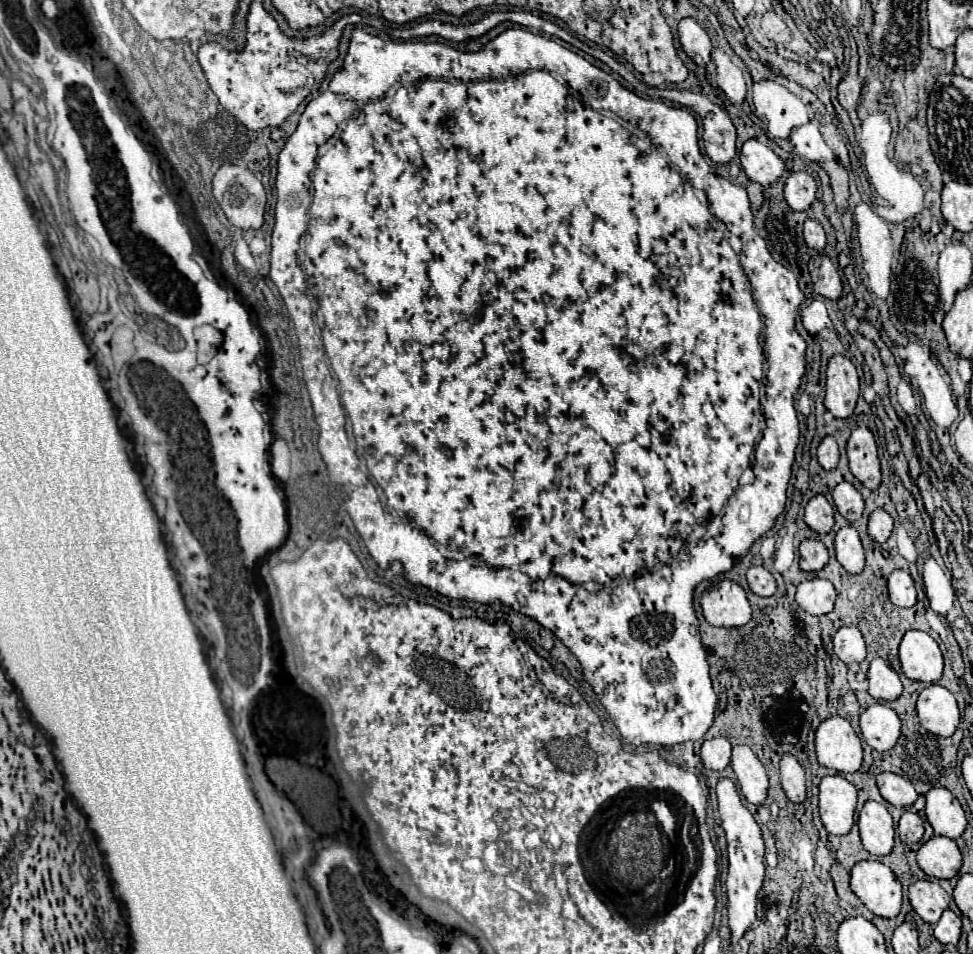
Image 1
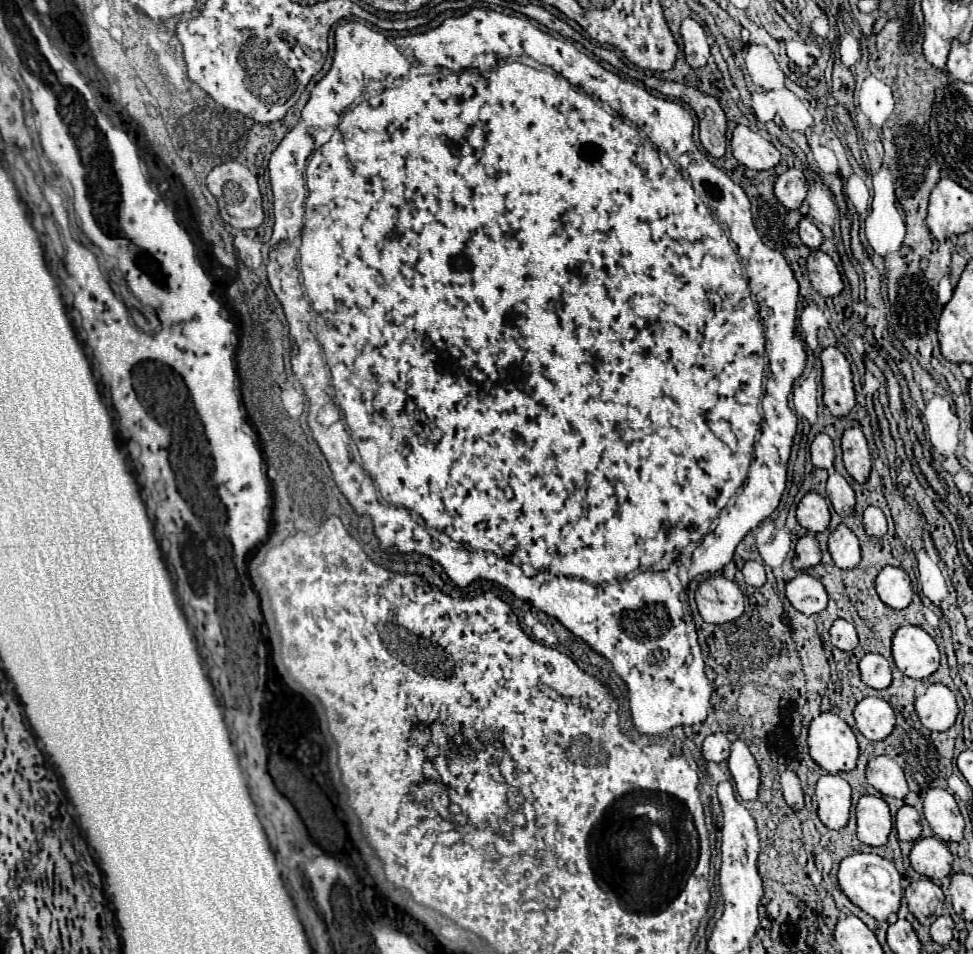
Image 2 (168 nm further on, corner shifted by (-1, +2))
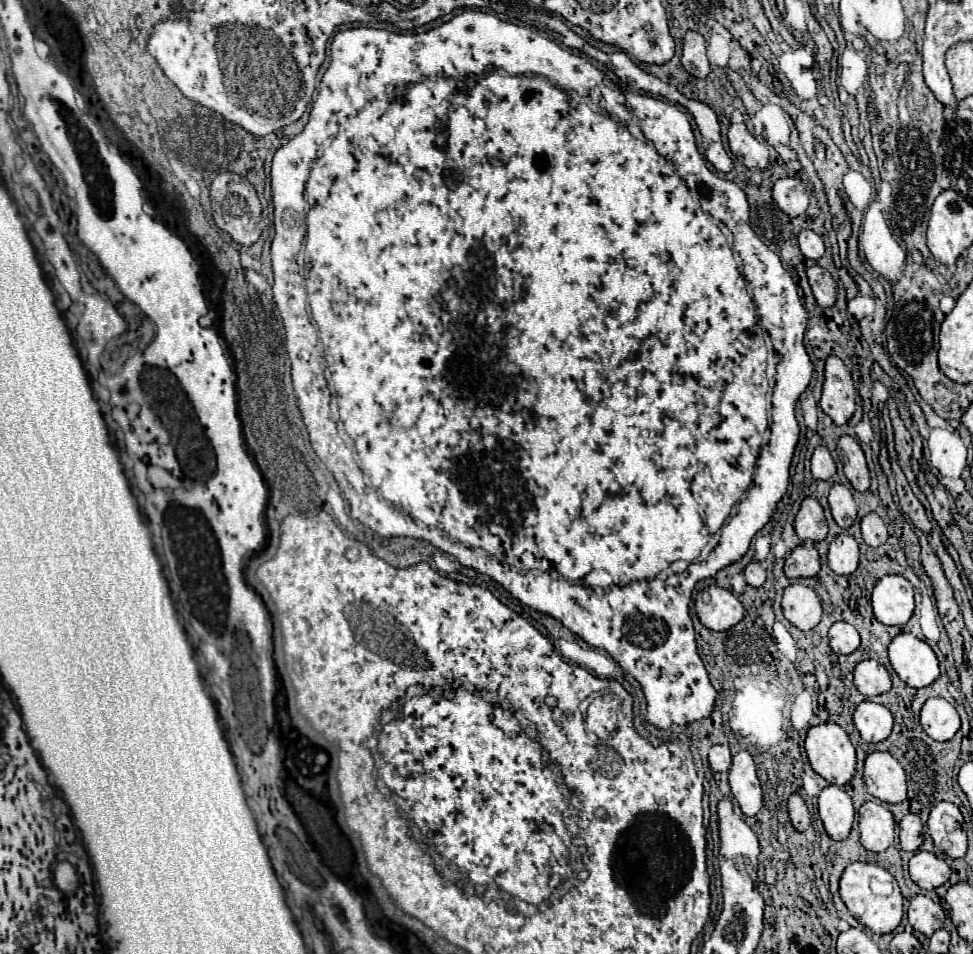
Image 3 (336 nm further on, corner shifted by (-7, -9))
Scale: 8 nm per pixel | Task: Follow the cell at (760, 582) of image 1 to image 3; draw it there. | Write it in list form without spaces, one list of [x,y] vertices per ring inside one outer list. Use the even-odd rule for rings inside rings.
[[[758,562],[748,564],[746,570],[744,570],[744,576],[746,576],[748,584],[754,586],[754,588],[760,588],[766,582],[766,572],[764,572],[764,568]]]

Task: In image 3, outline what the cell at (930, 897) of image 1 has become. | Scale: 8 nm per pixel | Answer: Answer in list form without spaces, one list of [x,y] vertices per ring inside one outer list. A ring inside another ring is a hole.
[[[918,894],[910,900],[908,922],[914,926],[916,932],[932,936],[936,930],[940,930],[944,926],[944,920],[946,920],[946,914],[944,914],[942,906],[938,902],[934,902],[932,898]]]

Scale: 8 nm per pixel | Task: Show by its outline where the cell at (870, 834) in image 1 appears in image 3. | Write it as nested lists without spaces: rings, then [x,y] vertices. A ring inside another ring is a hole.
[[[864,802],[860,808],[860,842],[870,852],[884,852],[894,842],[894,816],[882,802]]]

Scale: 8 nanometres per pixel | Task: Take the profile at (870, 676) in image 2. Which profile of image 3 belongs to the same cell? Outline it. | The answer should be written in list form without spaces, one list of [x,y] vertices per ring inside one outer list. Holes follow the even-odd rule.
[[[864,660],[854,670],[854,684],[864,696],[872,698],[888,692],[892,688],[892,678],[880,662]]]

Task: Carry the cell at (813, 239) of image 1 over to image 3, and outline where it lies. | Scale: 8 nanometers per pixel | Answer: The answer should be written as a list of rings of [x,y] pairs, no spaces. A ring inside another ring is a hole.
[[[802,230],[802,232],[798,234],[798,246],[800,246],[800,250],[802,250],[802,254],[804,254],[806,258],[818,260],[818,258],[824,256],[824,242],[822,242],[822,238],[820,238],[816,232],[812,232],[812,230]]]

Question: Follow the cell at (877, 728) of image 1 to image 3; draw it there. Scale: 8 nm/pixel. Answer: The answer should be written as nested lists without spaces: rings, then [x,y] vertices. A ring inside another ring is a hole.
[[[862,702],[854,712],[854,726],[864,742],[882,742],[892,732],[892,714],[876,702]]]

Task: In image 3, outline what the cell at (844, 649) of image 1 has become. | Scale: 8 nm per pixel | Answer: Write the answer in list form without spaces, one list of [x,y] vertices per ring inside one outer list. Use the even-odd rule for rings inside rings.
[[[836,622],[830,632],[830,648],[834,654],[852,654],[860,646],[858,630],[848,622]]]

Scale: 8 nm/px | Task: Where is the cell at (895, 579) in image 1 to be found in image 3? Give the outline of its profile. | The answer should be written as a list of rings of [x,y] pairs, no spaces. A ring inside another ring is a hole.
[[[884,576],[872,590],[874,616],[882,624],[902,626],[914,612],[914,588],[904,576]]]

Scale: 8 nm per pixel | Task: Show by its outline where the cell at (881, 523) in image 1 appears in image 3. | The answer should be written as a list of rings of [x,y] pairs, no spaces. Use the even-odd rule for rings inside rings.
[[[874,512],[866,514],[860,522],[862,526],[862,538],[868,546],[882,546],[888,540],[888,530],[886,524],[882,522],[882,518]]]

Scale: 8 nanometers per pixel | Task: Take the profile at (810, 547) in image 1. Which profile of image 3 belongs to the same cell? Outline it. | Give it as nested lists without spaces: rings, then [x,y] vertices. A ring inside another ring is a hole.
[[[802,544],[792,550],[784,562],[784,574],[788,578],[812,578],[820,570],[820,556],[812,544]]]

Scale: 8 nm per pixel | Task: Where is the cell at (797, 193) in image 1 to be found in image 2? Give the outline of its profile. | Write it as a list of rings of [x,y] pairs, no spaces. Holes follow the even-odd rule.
[[[788,169],[782,175],[778,175],[774,183],[774,195],[786,209],[798,209],[802,201],[806,199],[808,183],[800,169]]]

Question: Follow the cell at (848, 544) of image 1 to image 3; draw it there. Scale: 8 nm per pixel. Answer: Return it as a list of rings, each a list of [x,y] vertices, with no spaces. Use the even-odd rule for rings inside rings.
[[[842,532],[830,542],[828,564],[836,574],[840,576],[854,574],[858,568],[858,560],[860,560],[860,548],[850,534]]]

